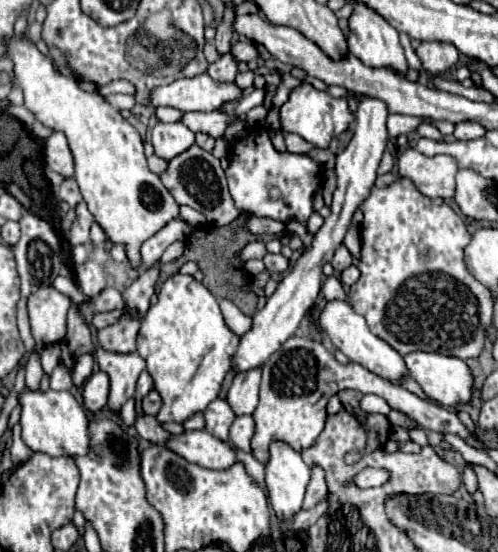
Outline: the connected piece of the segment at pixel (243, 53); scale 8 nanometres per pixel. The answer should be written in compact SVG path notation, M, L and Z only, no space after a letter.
M242 39L242 41L238 41L238 43L232 45L230 55L234 55L234 61L236 61L236 63L240 63L240 61L246 61L246 63L248 63L248 61L252 61L252 59L258 57L258 53L256 53L256 43L252 43L252 41L248 41L248 39Z

